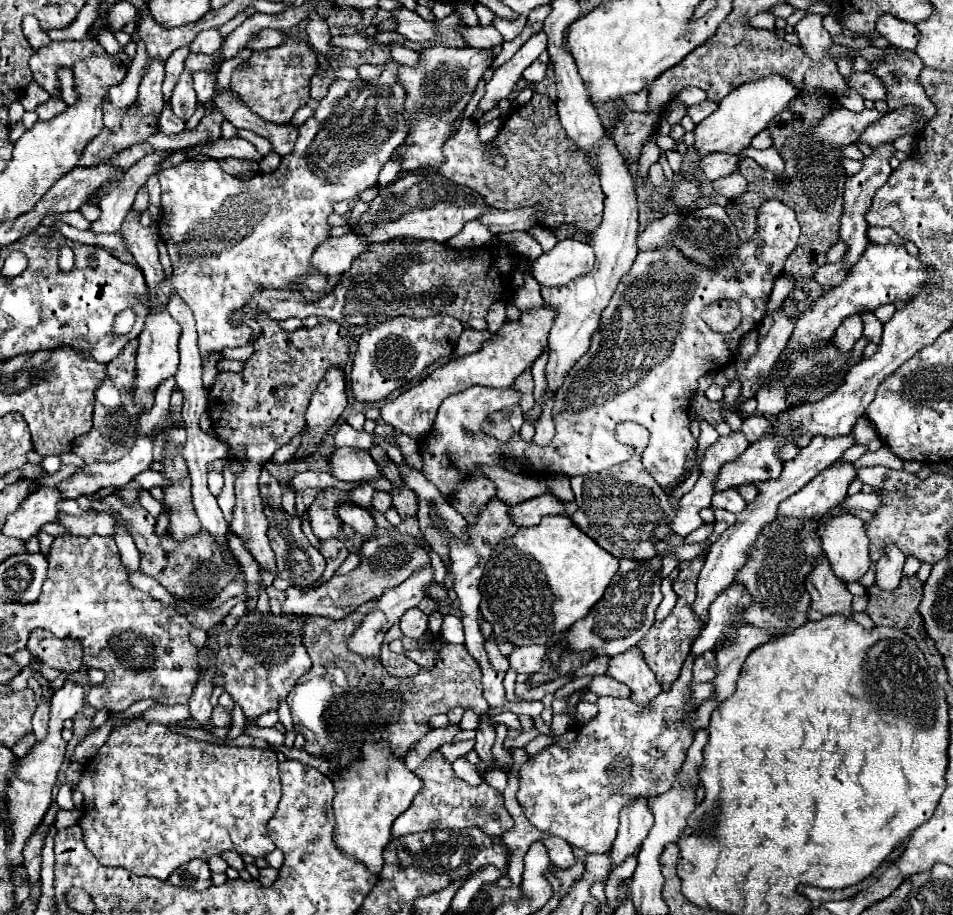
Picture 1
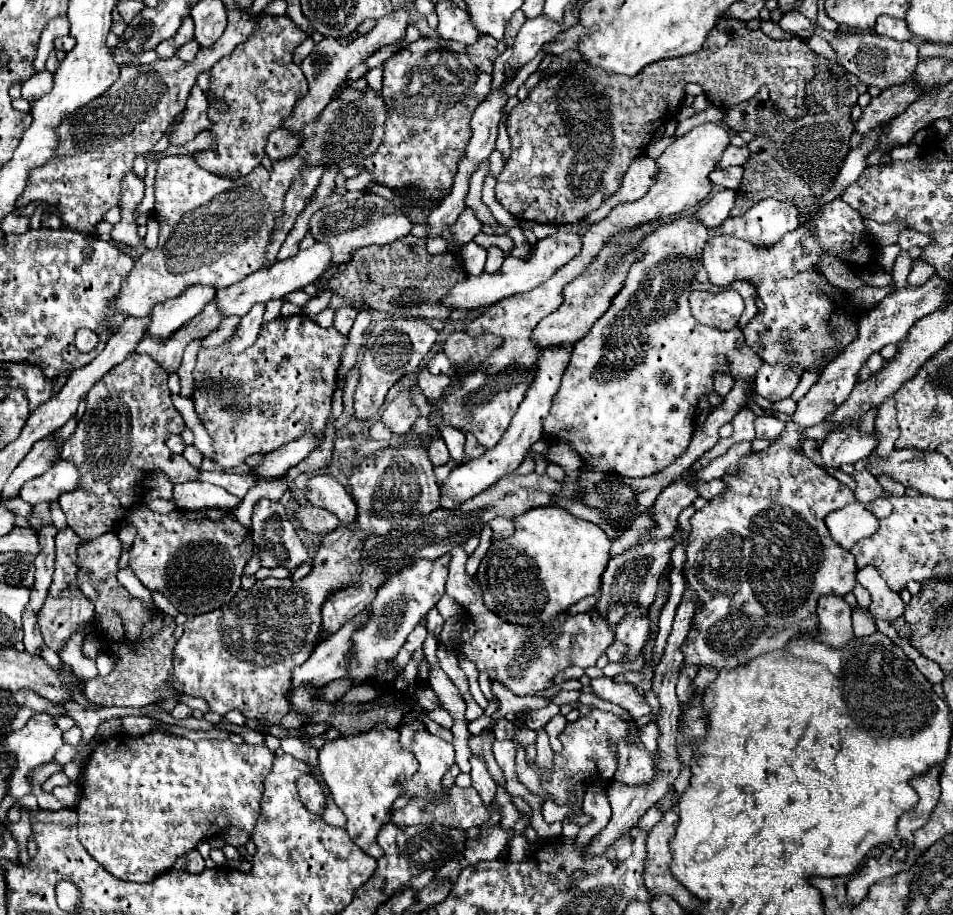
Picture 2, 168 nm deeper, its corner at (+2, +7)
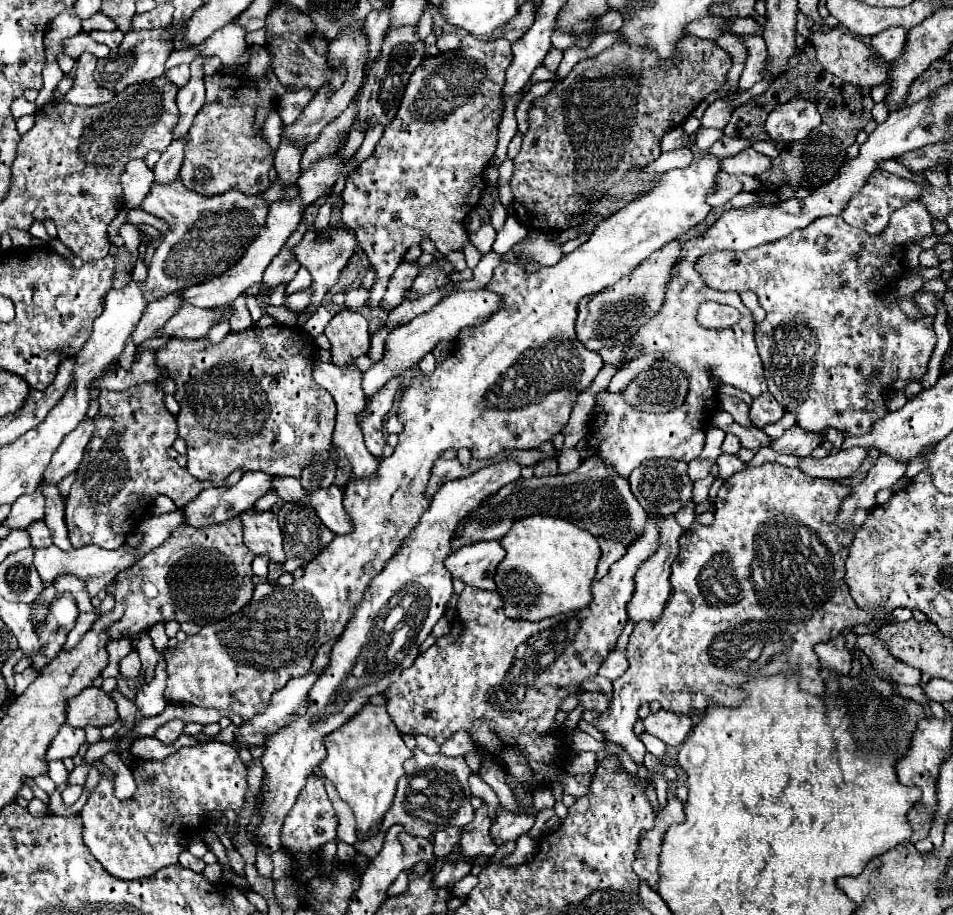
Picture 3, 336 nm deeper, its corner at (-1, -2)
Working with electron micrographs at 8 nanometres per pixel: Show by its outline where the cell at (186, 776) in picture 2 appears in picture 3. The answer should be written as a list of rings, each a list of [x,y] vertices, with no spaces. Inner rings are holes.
[[[209,742],[209,744],[181,748],[161,762],[135,758],[131,764],[131,772],[137,784],[137,792],[131,798],[119,800],[115,796],[115,778],[101,776],[99,784],[95,786],[87,804],[81,810],[85,846],[111,876],[117,876],[121,880],[147,878],[147,876],[157,874],[165,866],[177,864],[179,854],[187,850],[181,844],[181,838],[185,834],[191,834],[203,828],[209,822],[209,816],[213,812],[233,810],[241,814],[245,806],[245,796],[249,790],[249,784],[247,784],[249,770],[241,762],[237,748],[225,742]]]

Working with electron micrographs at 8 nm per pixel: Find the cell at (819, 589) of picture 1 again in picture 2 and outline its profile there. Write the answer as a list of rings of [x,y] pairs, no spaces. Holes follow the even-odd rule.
[[[820,597],[818,601],[818,627],[820,641],[832,649],[842,649],[852,635],[852,609],[842,597]]]

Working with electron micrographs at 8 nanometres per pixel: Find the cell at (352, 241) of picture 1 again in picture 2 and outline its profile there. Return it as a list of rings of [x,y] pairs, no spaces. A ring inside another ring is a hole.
[[[314,243],[310,249],[300,251],[292,259],[278,261],[270,269],[260,269],[260,271],[252,273],[250,277],[246,277],[246,281],[240,281],[238,285],[232,285],[232,287],[226,287],[226,289],[218,289],[214,301],[218,305],[218,311],[224,317],[230,317],[230,315],[244,317],[254,303],[268,303],[270,299],[284,297],[284,295],[288,295],[288,293],[292,293],[296,289],[304,289],[306,285],[318,281],[318,277],[328,269],[328,263],[330,263],[330,249],[326,249],[326,245]]]

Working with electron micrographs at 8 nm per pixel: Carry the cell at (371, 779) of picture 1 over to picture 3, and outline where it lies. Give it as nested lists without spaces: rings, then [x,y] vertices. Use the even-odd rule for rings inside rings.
[[[365,704],[345,726],[325,738],[327,758],[321,762],[323,776],[337,788],[339,796],[353,810],[357,832],[377,836],[385,812],[389,810],[399,778],[405,774],[403,762],[413,756],[401,732],[389,720],[385,706]]]

